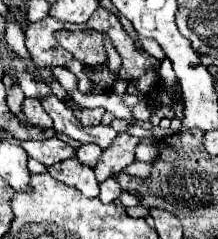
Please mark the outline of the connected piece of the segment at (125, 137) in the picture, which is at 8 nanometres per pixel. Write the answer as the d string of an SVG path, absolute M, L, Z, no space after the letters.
M120 133L116 143L112 143L106 151L102 151L94 171L98 183L102 183L108 177L114 177L116 173L124 171L134 161L134 147L138 145L138 137L130 137L128 133Z

